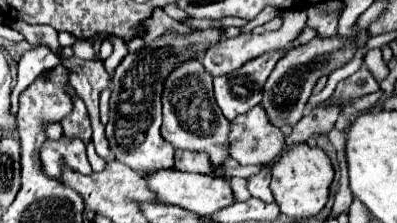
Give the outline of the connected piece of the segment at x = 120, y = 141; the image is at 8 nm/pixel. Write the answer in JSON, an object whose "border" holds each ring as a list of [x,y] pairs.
{"border":[[[217,28],[197,30],[189,36],[179,36],[175,32],[169,32],[159,40],[147,44],[147,48],[139,50],[137,54],[131,52],[123,58],[111,80],[113,84],[111,114],[107,124],[107,140],[115,160],[121,160],[129,168],[139,170],[143,174],[157,172],[159,168],[175,168],[175,158],[173,158],[175,150],[159,134],[159,126],[161,126],[159,98],[163,92],[163,80],[177,64],[189,58],[197,58],[203,50],[217,44],[219,38],[221,38],[221,30]]]}

